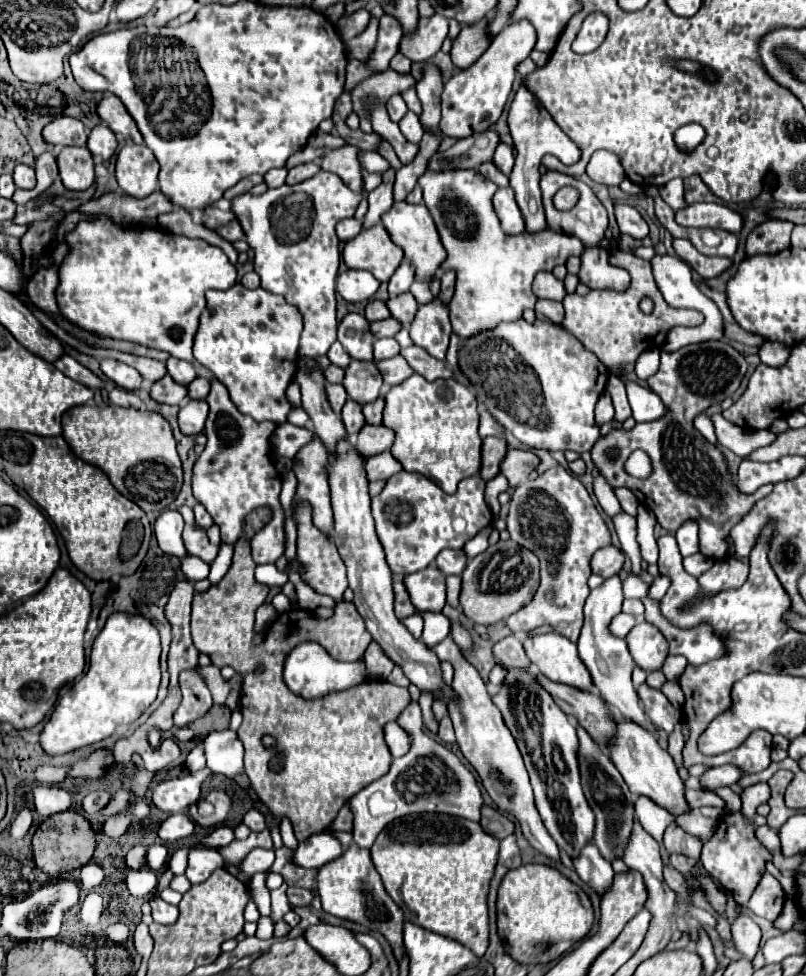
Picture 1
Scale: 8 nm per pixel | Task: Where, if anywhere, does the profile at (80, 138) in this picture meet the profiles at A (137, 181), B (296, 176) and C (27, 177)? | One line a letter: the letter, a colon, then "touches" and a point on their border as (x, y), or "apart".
A: apart
B: apart
C: apart

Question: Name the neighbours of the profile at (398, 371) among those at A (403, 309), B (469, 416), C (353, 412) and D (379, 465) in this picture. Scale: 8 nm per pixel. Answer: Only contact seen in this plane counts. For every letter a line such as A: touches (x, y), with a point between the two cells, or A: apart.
A: apart
B: touches (401, 381)
C: apart
D: apart

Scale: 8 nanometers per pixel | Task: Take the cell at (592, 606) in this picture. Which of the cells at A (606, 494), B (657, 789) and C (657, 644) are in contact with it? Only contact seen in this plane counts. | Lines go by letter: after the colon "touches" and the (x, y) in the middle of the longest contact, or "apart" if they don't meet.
A: apart
B: touches (633, 721)
C: touches (630, 652)

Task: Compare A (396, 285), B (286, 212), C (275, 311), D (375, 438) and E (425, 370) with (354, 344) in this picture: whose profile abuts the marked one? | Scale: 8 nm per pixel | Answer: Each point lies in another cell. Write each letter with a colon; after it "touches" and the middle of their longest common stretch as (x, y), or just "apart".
A: apart
B: touches (337, 331)
C: apart
D: apart
E: apart

